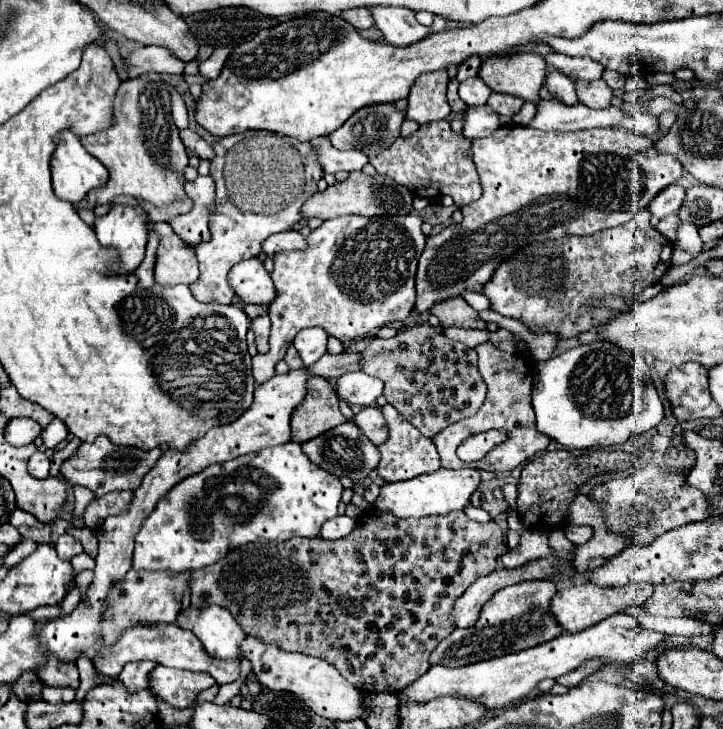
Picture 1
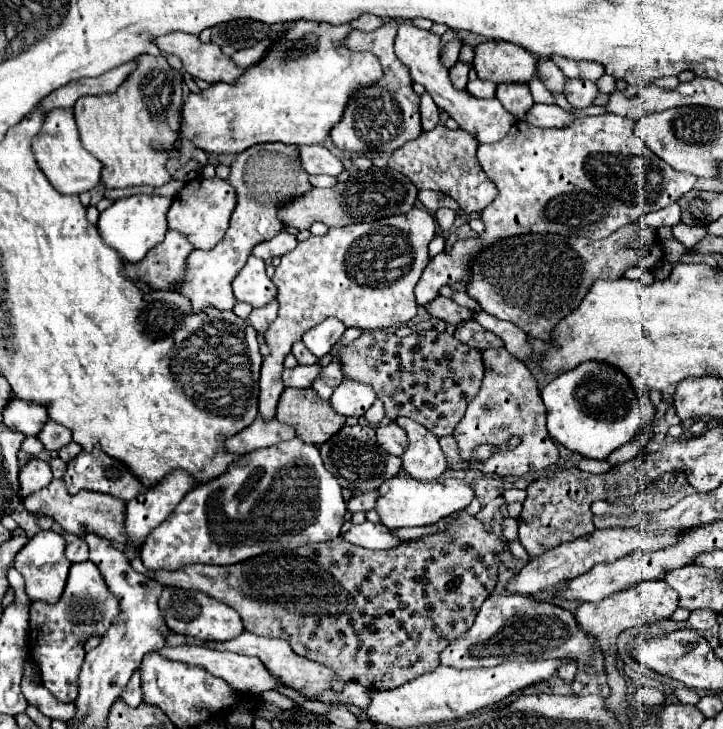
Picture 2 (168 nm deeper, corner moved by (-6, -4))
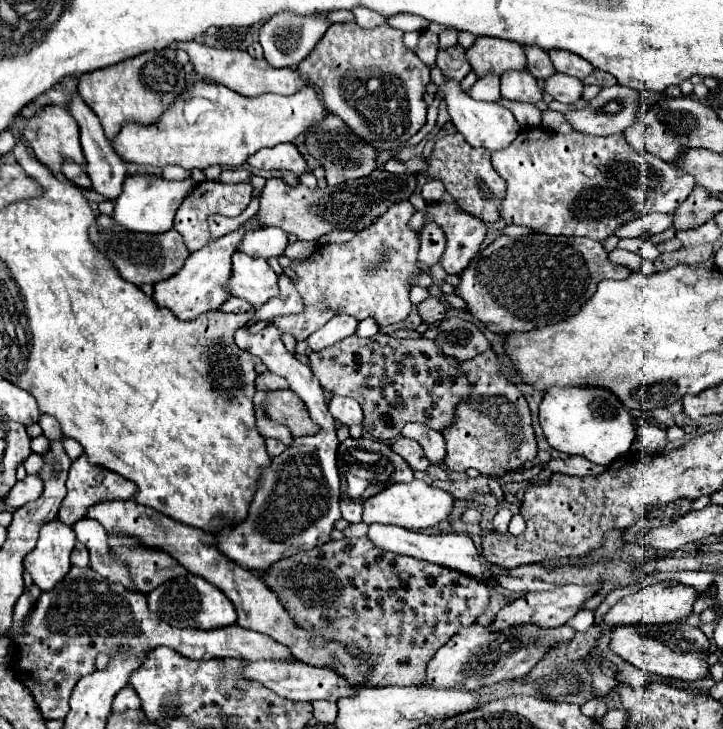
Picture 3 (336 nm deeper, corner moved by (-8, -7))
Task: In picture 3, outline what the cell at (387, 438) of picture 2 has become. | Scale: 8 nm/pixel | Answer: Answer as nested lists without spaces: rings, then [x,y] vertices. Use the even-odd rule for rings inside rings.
[[[398,437],[392,445],[392,451],[396,451],[400,457],[406,459],[406,463],[412,467],[412,469],[418,469],[418,471],[426,471],[430,467],[428,463],[428,457],[424,455],[424,449],[420,447],[420,443],[412,441],[412,439],[406,439],[406,437]]]

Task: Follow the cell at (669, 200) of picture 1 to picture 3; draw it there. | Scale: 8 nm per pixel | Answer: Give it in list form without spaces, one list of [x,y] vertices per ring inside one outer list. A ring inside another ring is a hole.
[[[642,215],[640,219],[632,219],[632,223],[624,223],[614,233],[616,237],[652,237],[672,227],[672,215]]]

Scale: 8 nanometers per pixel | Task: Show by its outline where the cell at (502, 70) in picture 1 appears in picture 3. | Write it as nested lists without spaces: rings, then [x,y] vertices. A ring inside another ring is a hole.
[[[476,37],[474,45],[466,49],[466,59],[478,77],[488,73],[502,75],[504,71],[524,69],[526,65],[524,49],[518,43],[492,37]]]

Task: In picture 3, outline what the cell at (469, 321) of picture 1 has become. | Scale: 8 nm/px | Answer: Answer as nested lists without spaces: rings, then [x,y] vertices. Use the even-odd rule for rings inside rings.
[[[428,297],[428,299],[424,299],[424,301],[418,305],[418,313],[420,313],[420,317],[422,317],[424,323],[432,325],[432,323],[444,319],[446,307],[444,307],[444,303],[440,303],[438,299]]]

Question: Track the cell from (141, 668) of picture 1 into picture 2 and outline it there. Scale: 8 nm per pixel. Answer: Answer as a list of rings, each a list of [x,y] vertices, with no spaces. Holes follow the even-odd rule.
[[[140,670],[134,672],[134,676],[130,678],[128,686],[122,692],[122,700],[126,700],[128,706],[138,706],[142,702],[142,686],[140,686]]]

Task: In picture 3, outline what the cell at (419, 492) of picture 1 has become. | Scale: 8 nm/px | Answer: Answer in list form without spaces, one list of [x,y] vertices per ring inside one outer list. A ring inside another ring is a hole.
[[[410,481],[410,483],[394,483],[392,487],[386,487],[374,497],[368,497],[364,501],[364,523],[384,523],[384,525],[400,525],[404,529],[422,531],[428,527],[436,527],[452,513],[454,497],[440,487],[426,485],[424,481]]]

